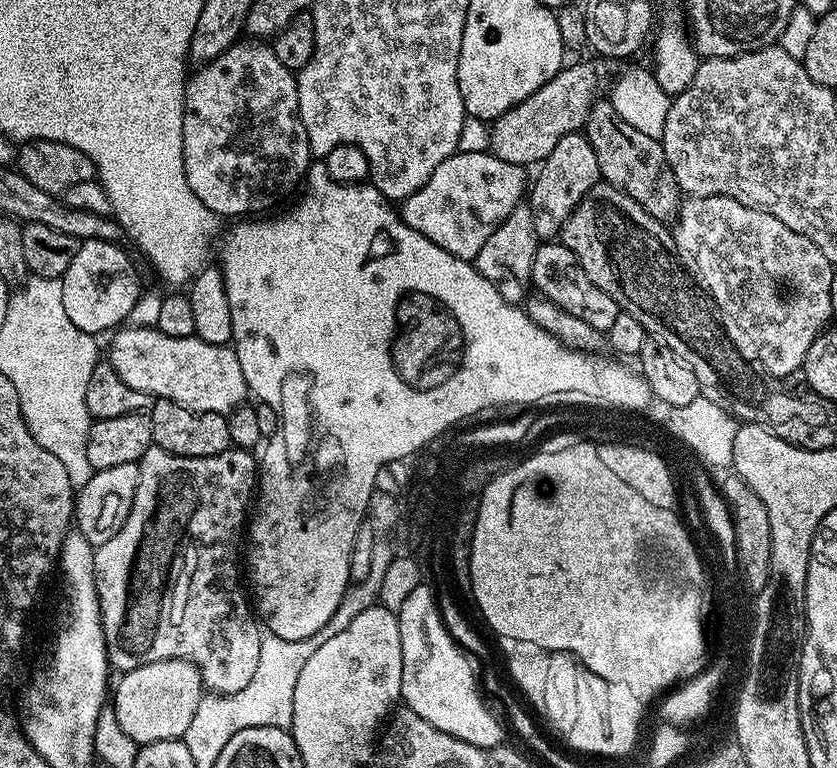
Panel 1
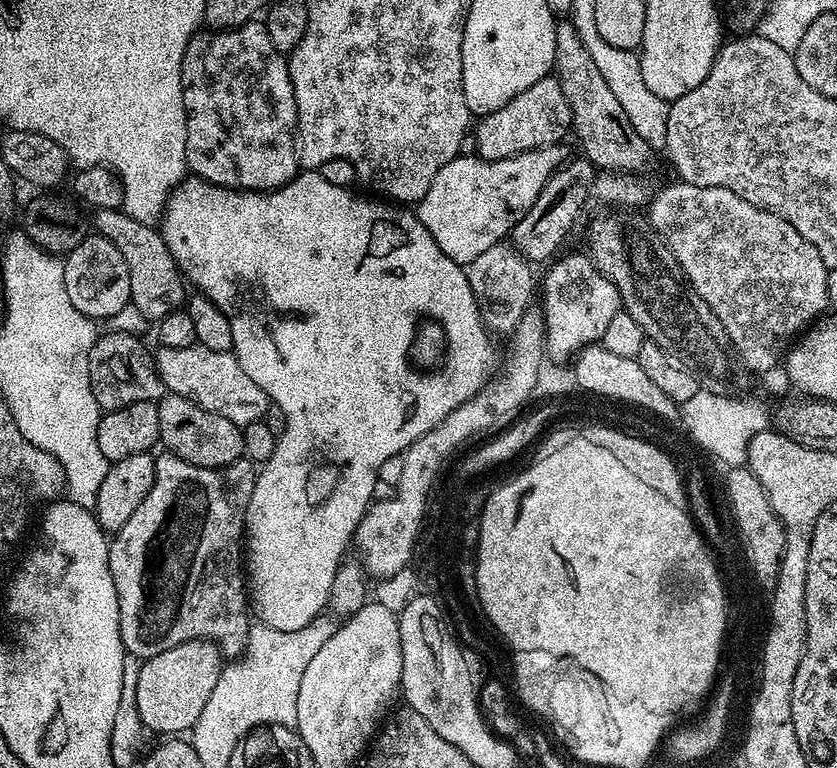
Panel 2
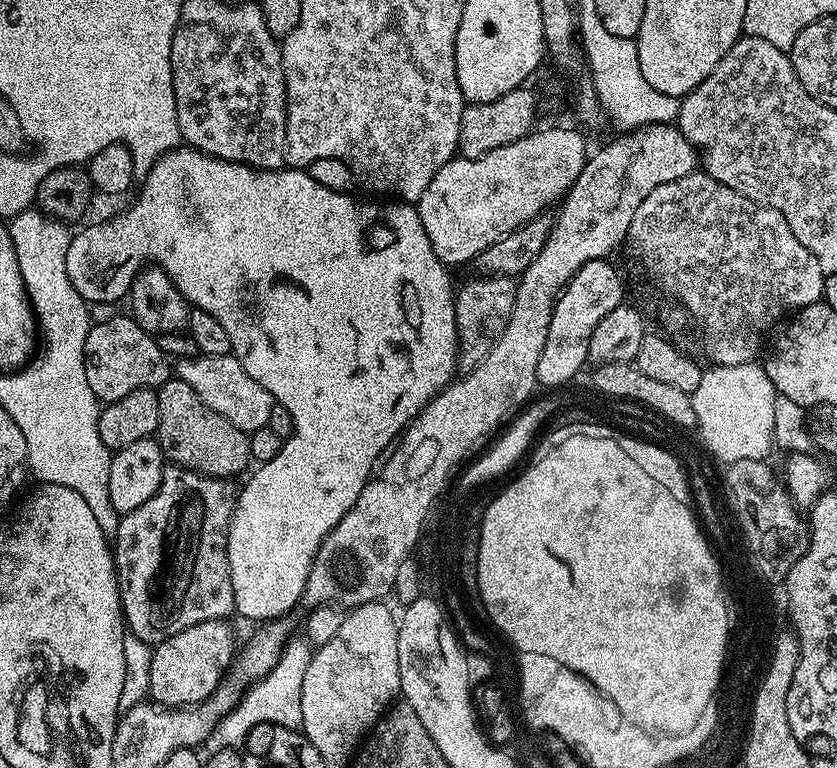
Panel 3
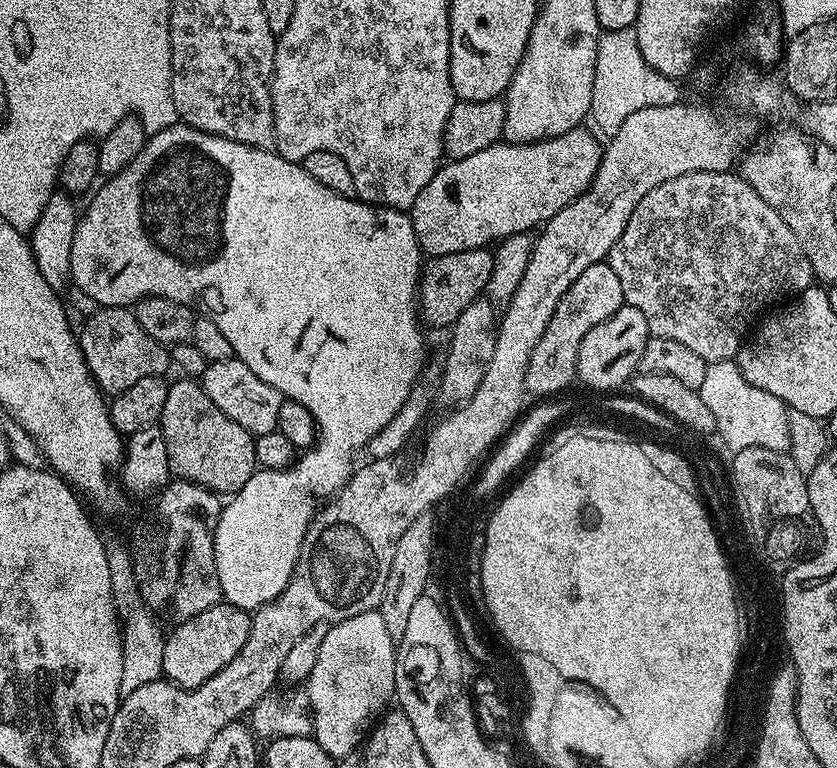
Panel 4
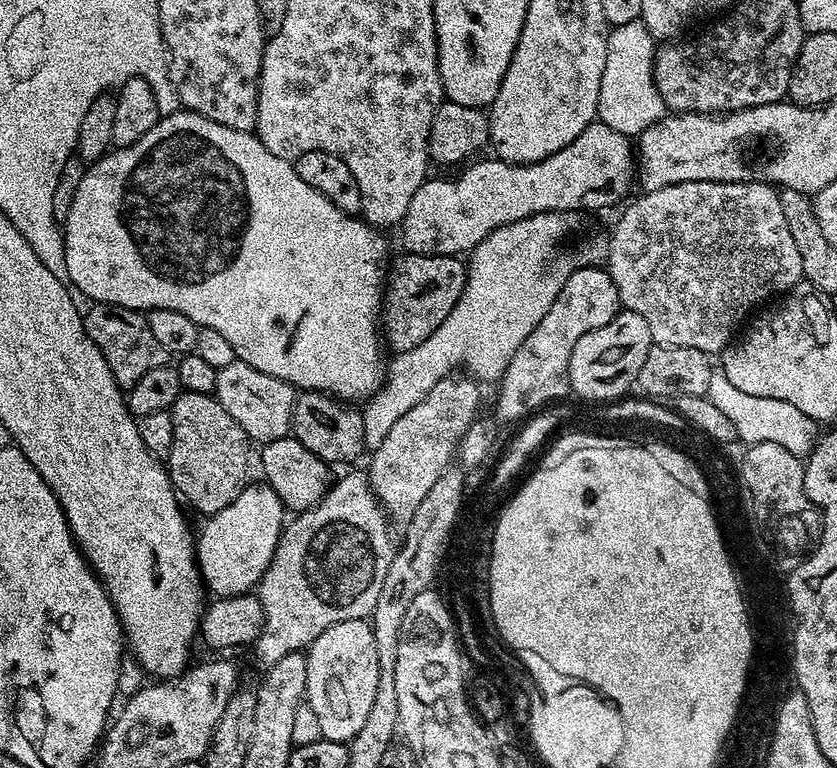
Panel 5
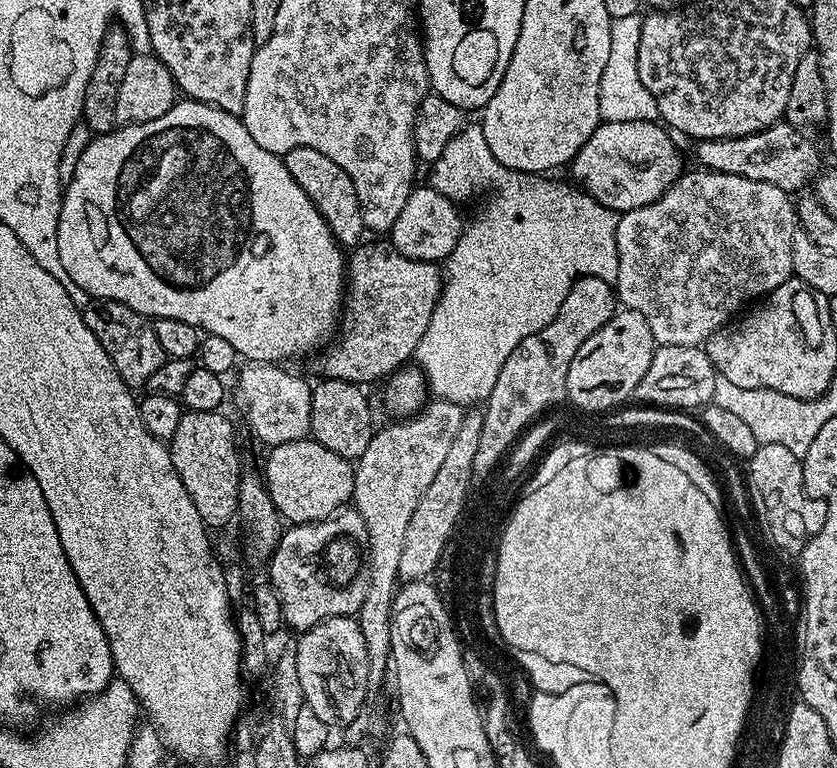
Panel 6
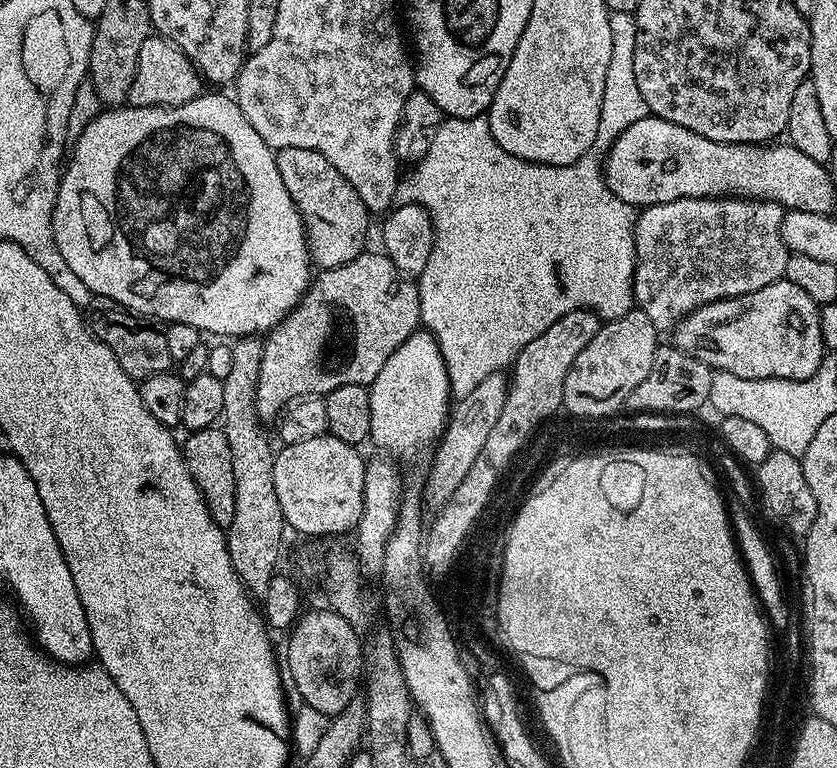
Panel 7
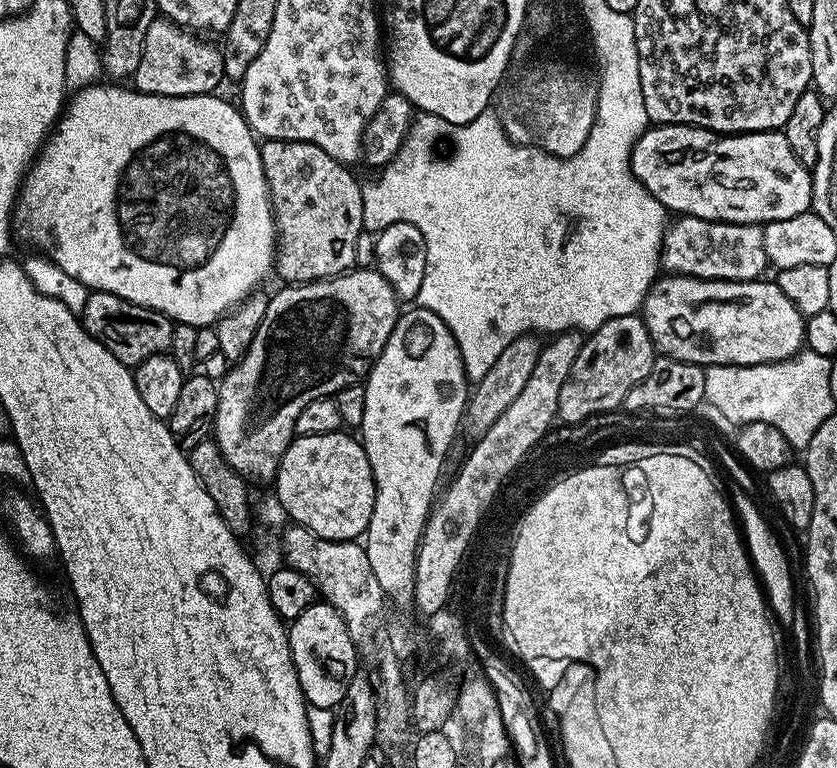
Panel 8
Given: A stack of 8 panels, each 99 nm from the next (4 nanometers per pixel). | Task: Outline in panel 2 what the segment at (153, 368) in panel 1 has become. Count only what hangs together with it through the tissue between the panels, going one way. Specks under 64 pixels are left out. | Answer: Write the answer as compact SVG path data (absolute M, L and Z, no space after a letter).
M200 344L186 346L186 350L157 347L154 352L156 372L162 378L165 389L173 396L185 396L198 406L230 418L243 430L248 424L263 420L269 406L268 395L238 366L238 358L232 352L206 350Z

